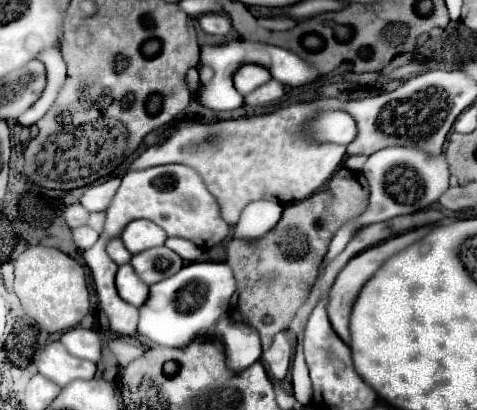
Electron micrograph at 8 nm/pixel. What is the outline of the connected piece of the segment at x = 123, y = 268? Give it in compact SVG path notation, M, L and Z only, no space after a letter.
M120 265L116 273L116 289L124 301L128 301L134 307L140 307L146 297L150 287L134 273L132 265Z

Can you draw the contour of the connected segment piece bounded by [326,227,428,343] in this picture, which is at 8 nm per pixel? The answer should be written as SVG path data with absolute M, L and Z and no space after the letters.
M420 227L420 229L408 231L408 233L398 235L398 237L390 237L390 239L386 239L384 243L374 245L374 247L370 247L370 249L358 253L356 257L352 257L352 259L344 265L344 269L338 273L334 285L332 285L332 289L330 289L330 293L328 293L328 305L326 305L326 311L328 311L328 317L330 317L330 323L332 323L334 331L338 333L338 337L340 337L344 343L350 343L350 331L348 331L350 309L352 309L352 305L354 305L354 301L356 301L360 289L362 289L362 285L374 275L374 271L382 265L382 261L386 261L386 257L390 257L390 255L396 253L396 251L402 251L402 247L412 245L414 241L422 239L426 233L428 233L428 231L424 231L424 227Z

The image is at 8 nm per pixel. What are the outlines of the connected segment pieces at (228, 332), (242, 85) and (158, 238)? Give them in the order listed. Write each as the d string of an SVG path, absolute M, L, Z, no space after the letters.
M226 319L218 323L216 337L224 343L226 365L230 371L244 371L252 363L260 361L262 347L258 331L254 327Z
M242 65L238 73L234 73L234 87L238 89L240 95L248 95L258 85L264 85L270 79L272 79L270 71L264 69L262 65Z
M138 219L126 225L122 233L122 241L130 253L140 253L158 245L164 245L166 233L162 233L162 229L158 229L158 225L154 225L152 221Z

